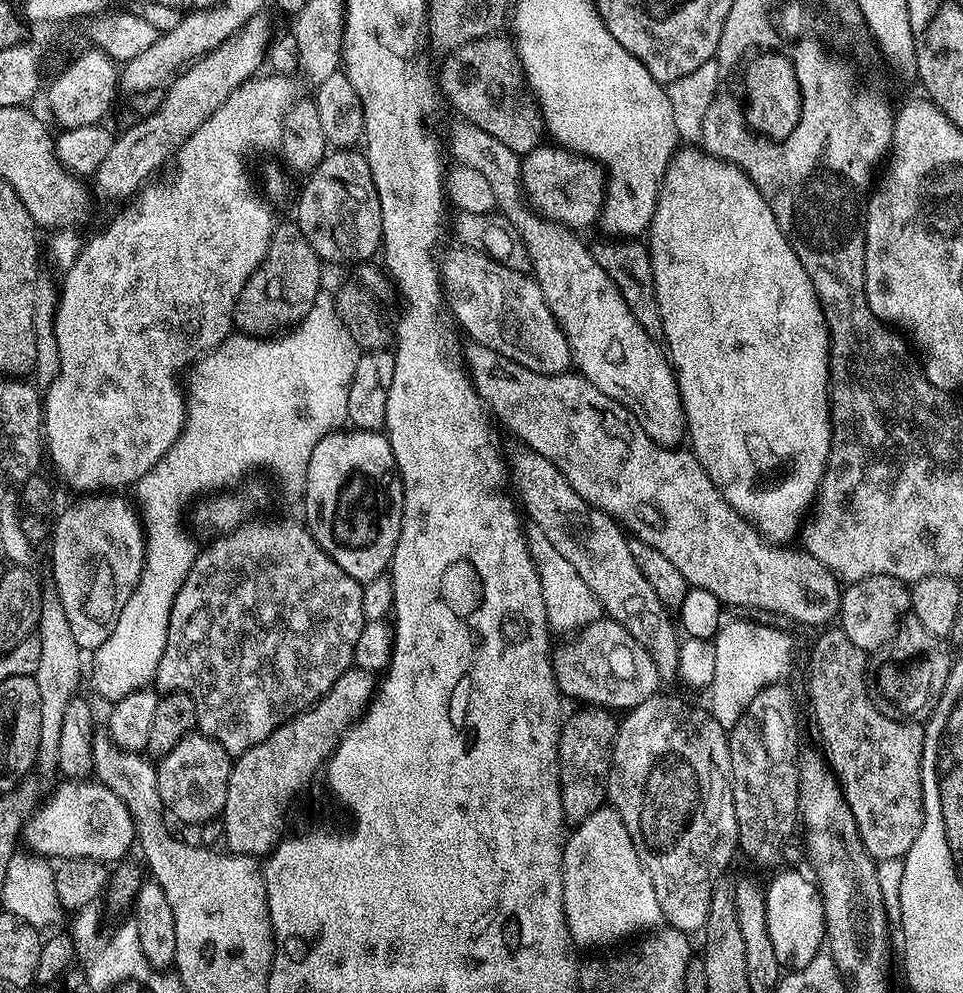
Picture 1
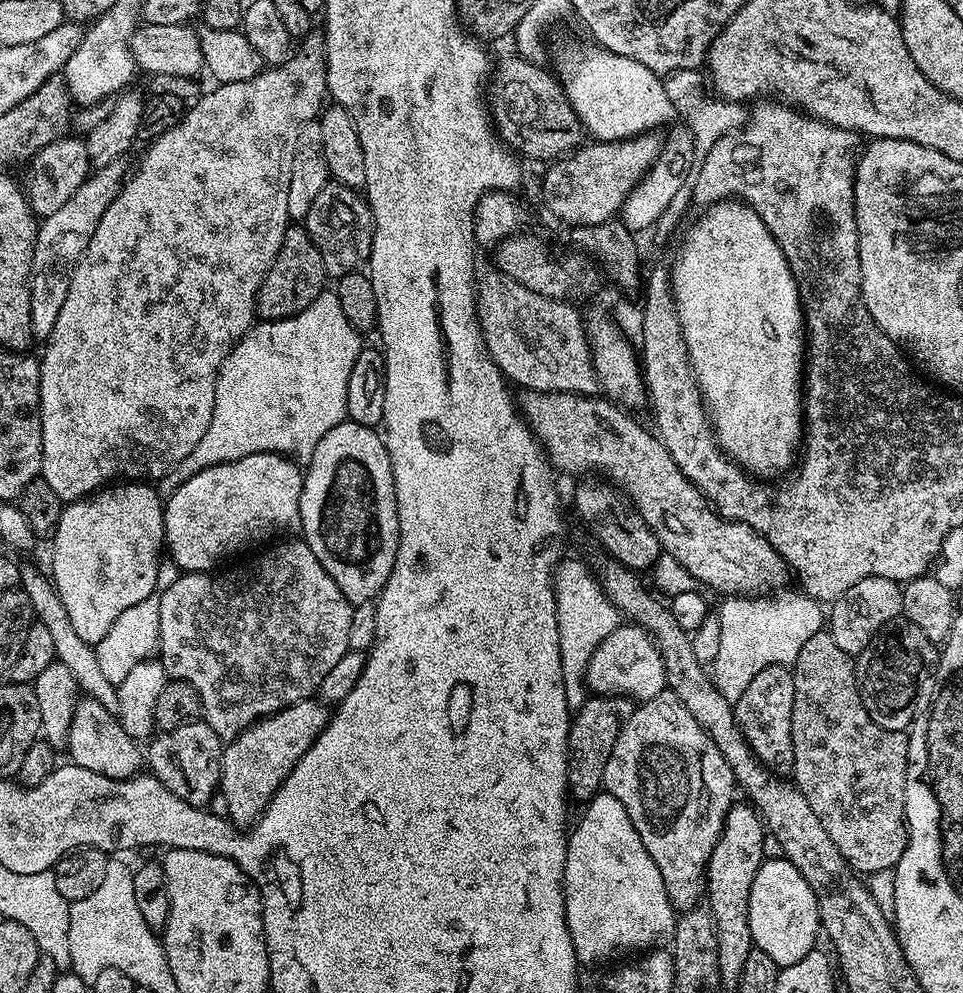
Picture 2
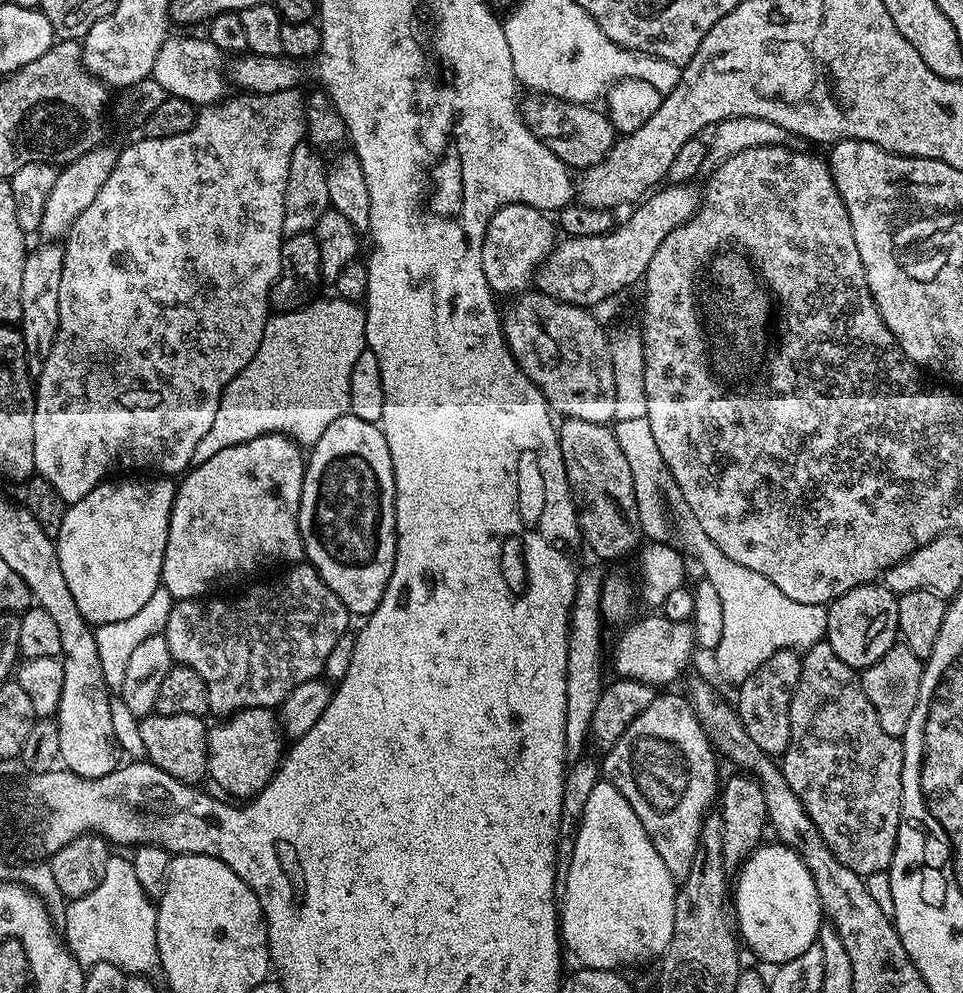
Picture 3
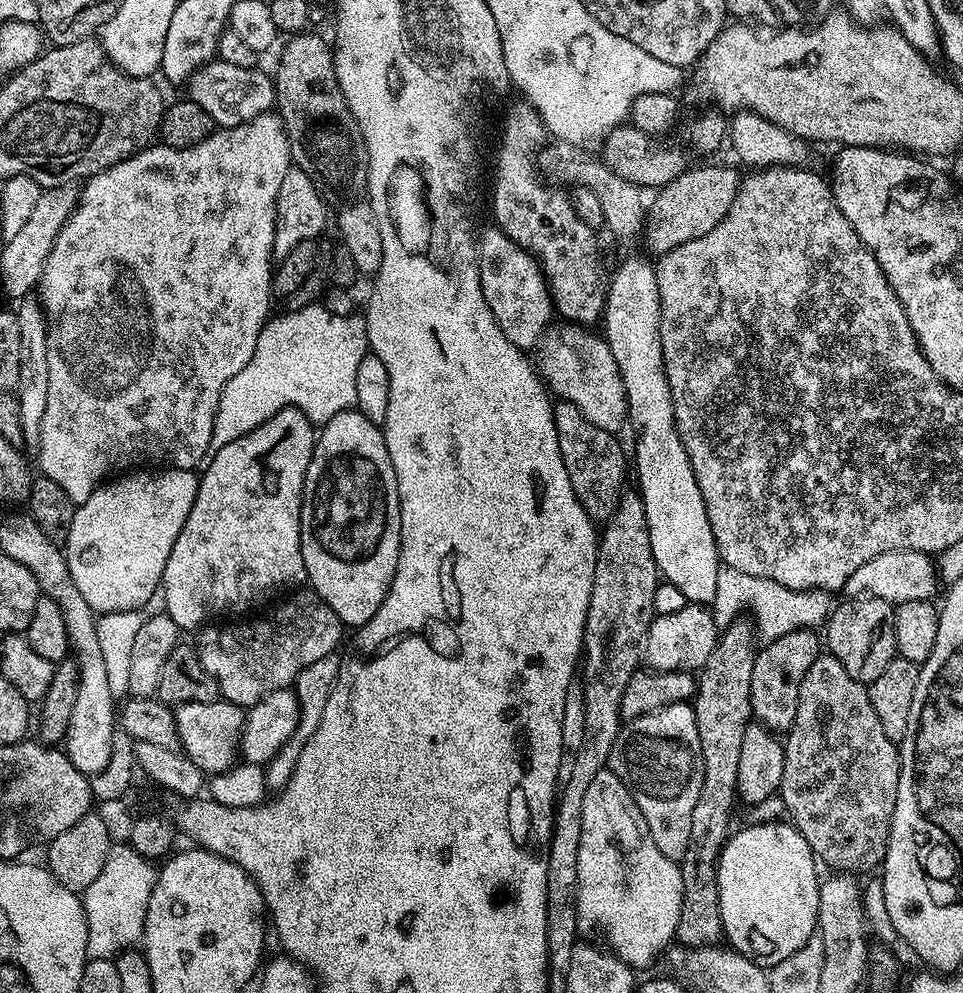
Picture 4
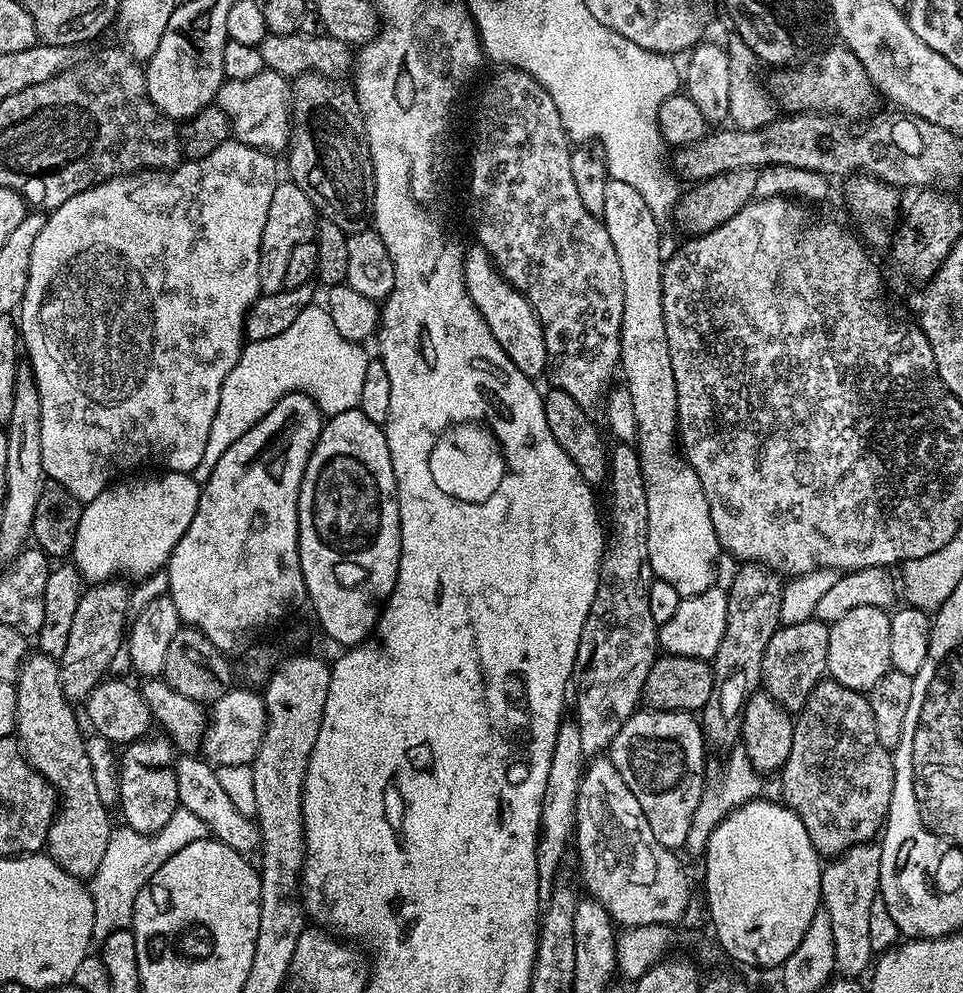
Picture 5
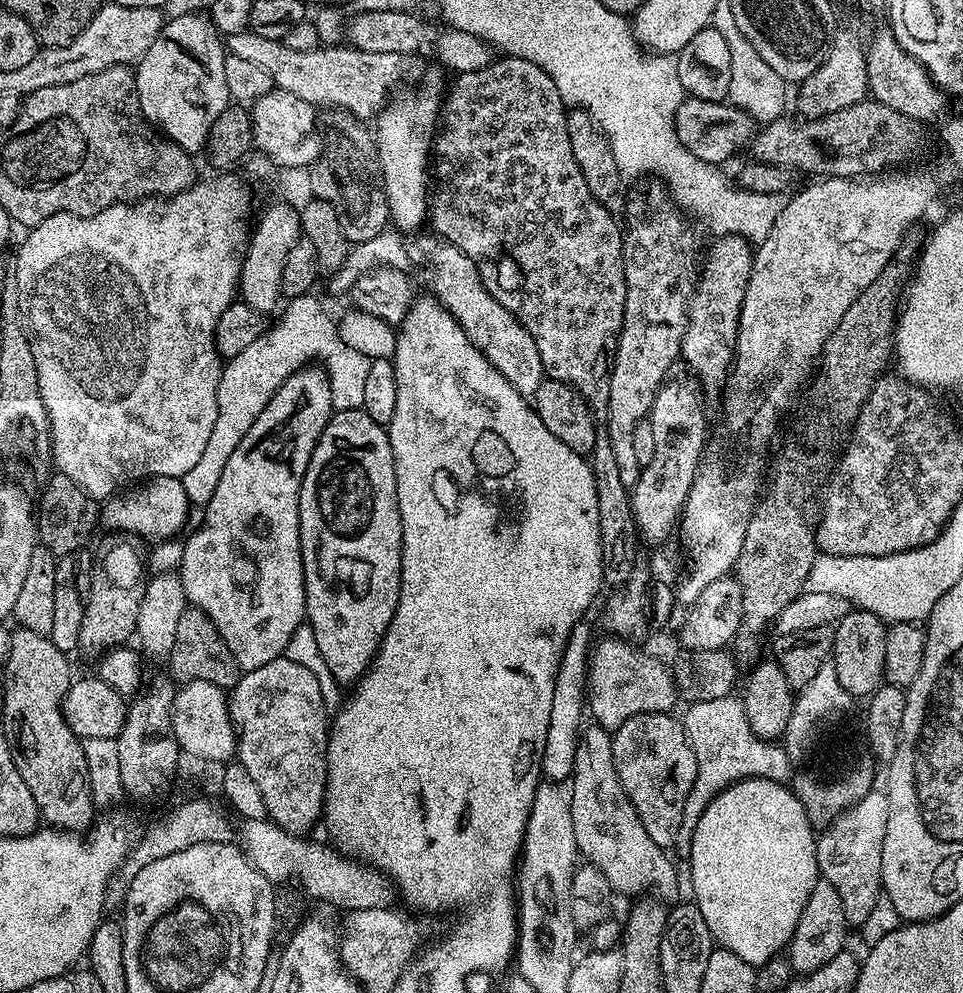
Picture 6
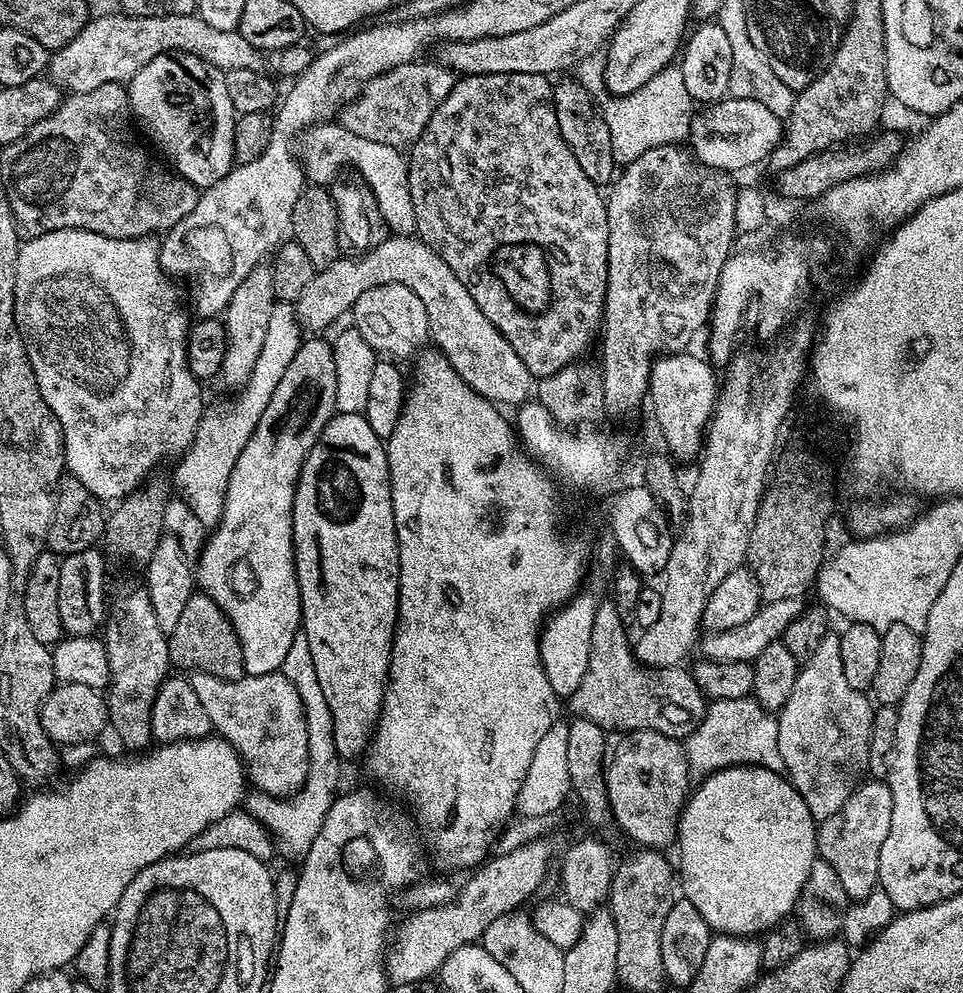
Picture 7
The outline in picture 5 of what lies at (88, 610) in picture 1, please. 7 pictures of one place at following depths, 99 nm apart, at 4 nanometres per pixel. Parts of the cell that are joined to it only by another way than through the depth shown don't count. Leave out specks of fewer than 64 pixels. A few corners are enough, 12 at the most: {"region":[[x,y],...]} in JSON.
{"region":[[117,479],[83,505],[85,581],[152,576],[190,530],[201,481]]}

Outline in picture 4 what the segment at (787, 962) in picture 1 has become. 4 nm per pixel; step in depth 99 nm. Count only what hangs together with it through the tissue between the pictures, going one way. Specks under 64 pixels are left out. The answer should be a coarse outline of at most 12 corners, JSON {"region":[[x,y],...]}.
{"region":[[788,822],[729,835],[723,939],[765,970],[817,931],[821,881]]}

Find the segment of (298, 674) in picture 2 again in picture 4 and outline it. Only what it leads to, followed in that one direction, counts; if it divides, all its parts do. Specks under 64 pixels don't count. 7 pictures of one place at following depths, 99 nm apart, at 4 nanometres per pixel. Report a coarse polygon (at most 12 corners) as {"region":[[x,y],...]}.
{"region":[[317,592],[199,633],[223,699],[256,704],[337,651]]}

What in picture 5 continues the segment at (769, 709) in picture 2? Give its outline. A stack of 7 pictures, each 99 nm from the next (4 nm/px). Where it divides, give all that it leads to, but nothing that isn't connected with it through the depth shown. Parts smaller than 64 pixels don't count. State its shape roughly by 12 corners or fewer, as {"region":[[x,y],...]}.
{"region":[[815,618],[776,629],[763,691],[801,712],[828,671],[829,625]]}

